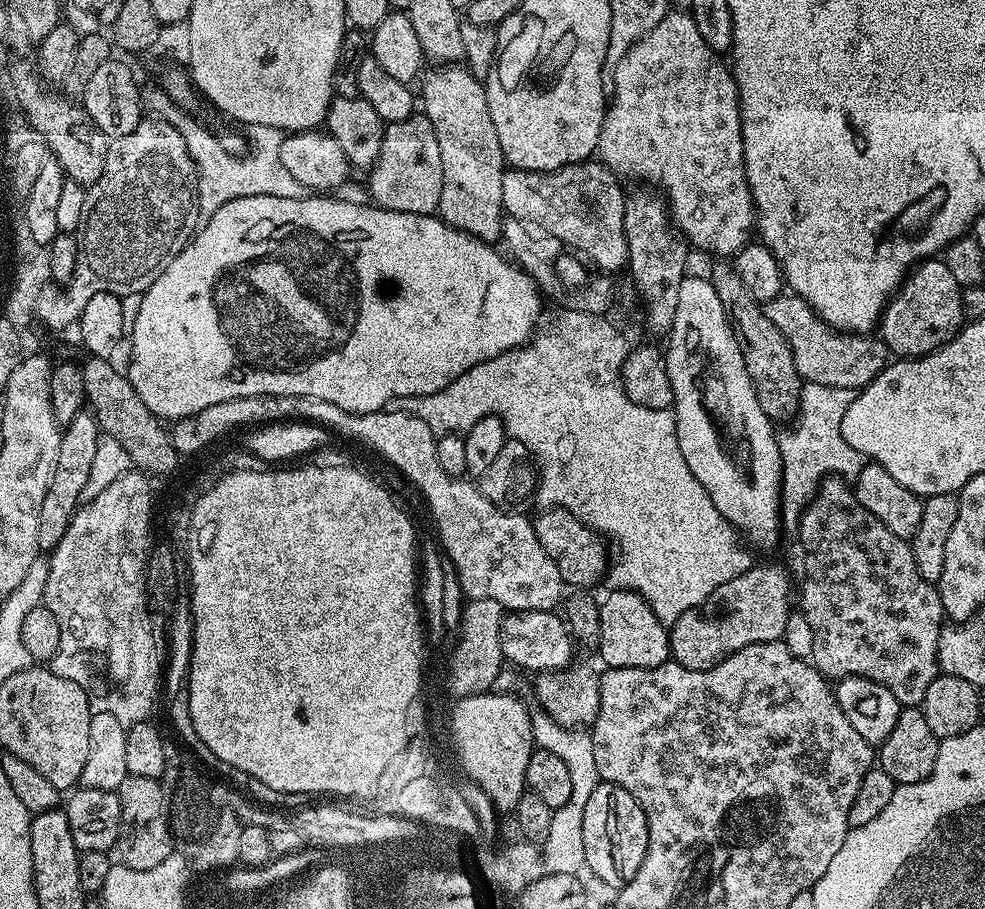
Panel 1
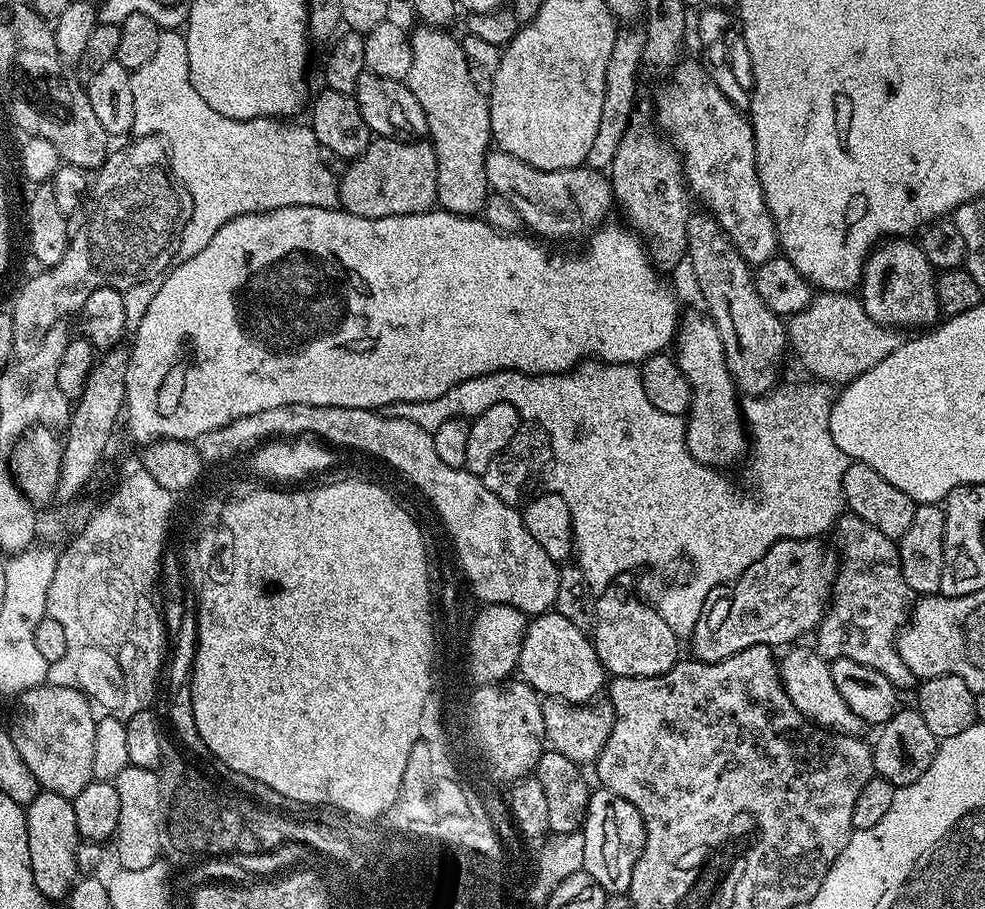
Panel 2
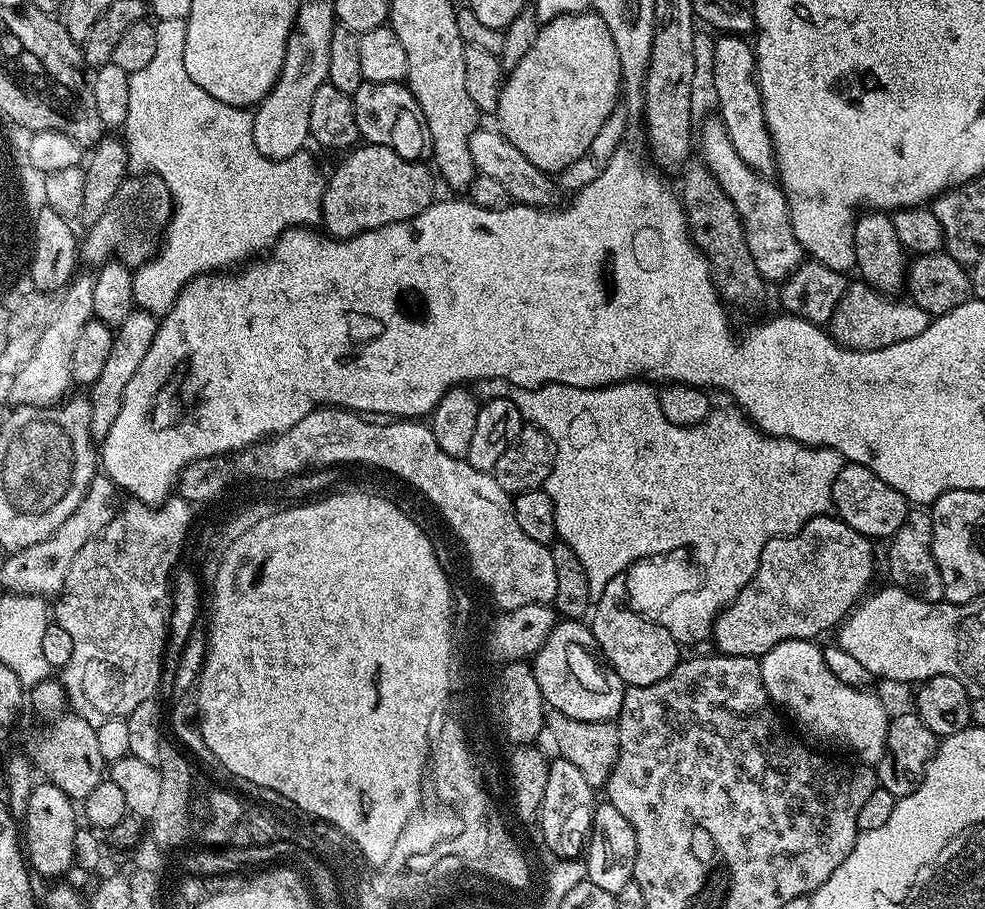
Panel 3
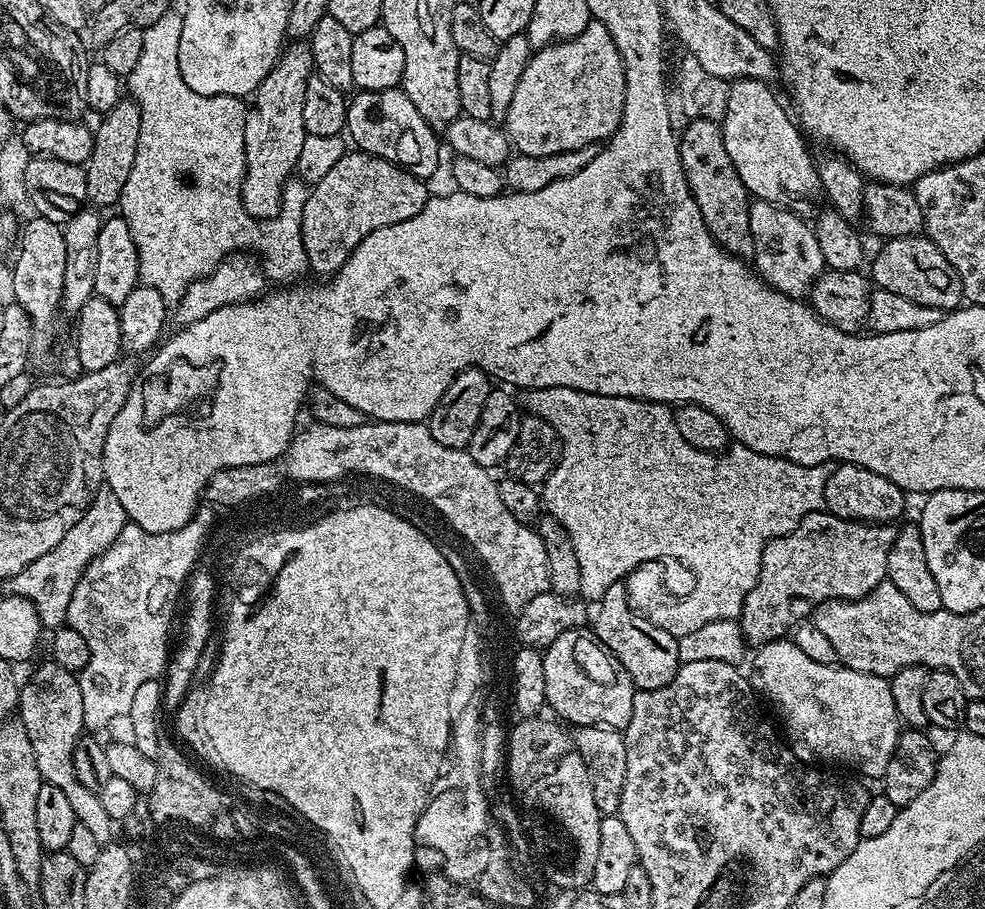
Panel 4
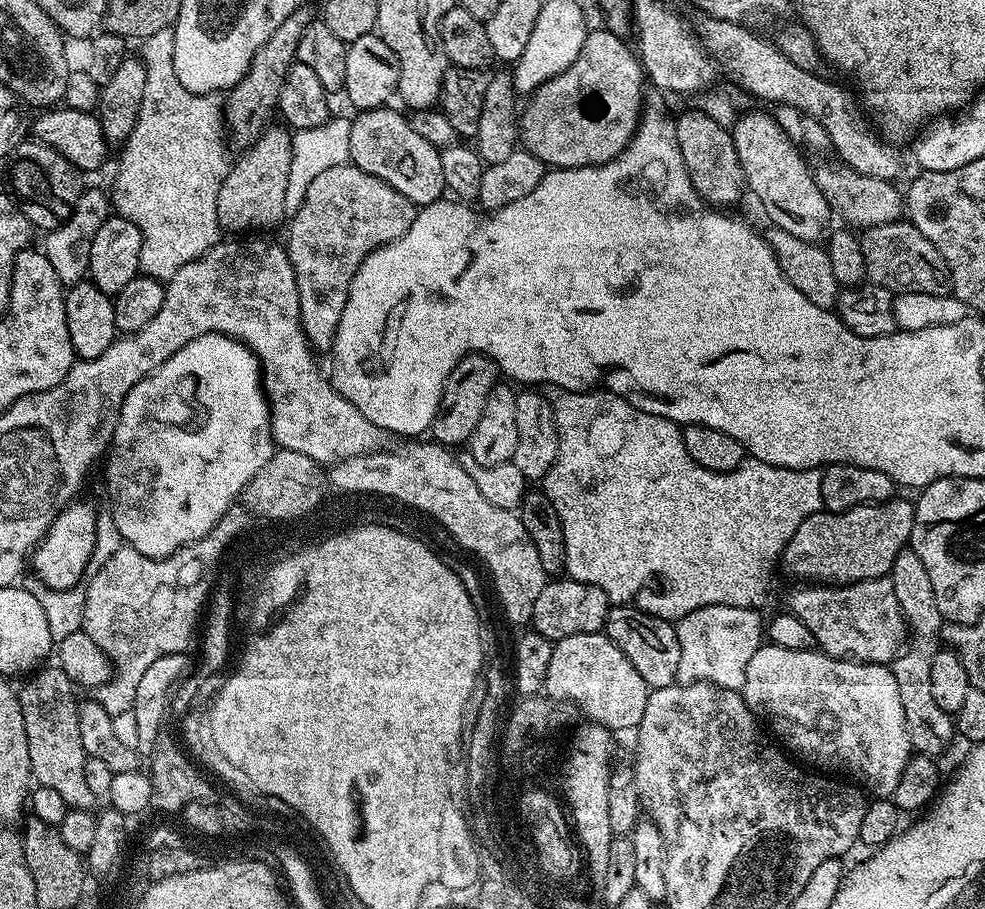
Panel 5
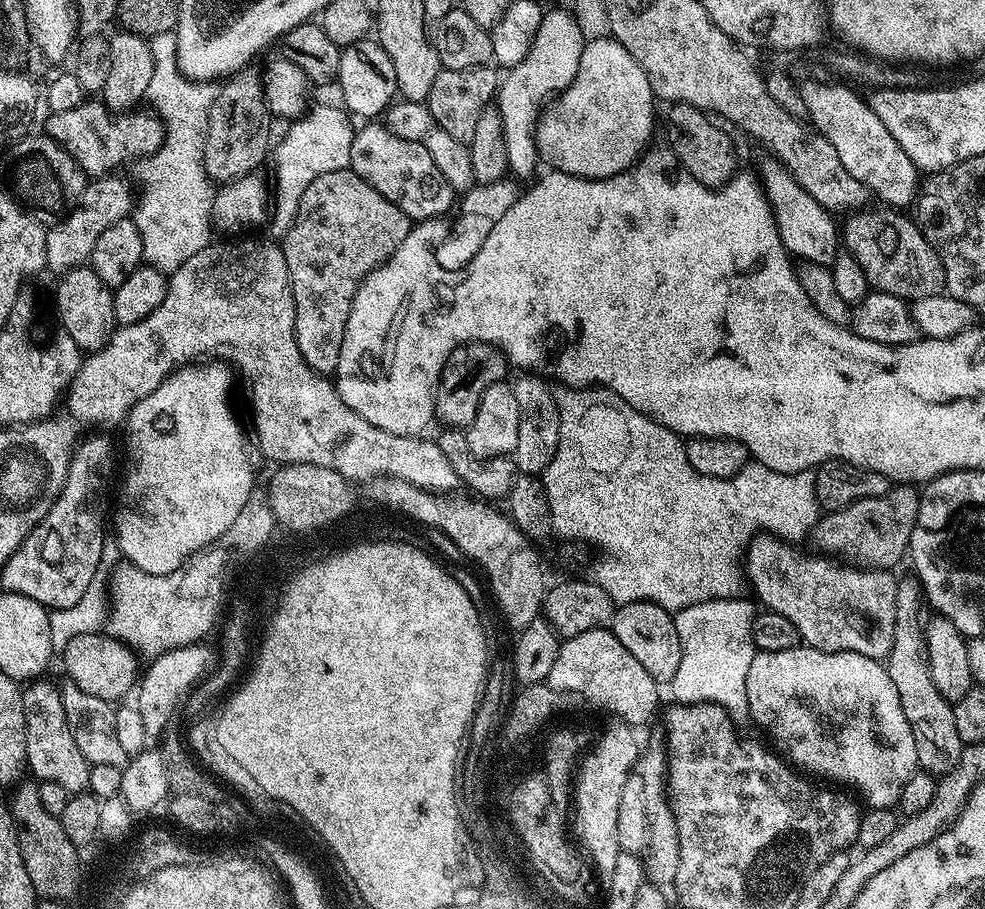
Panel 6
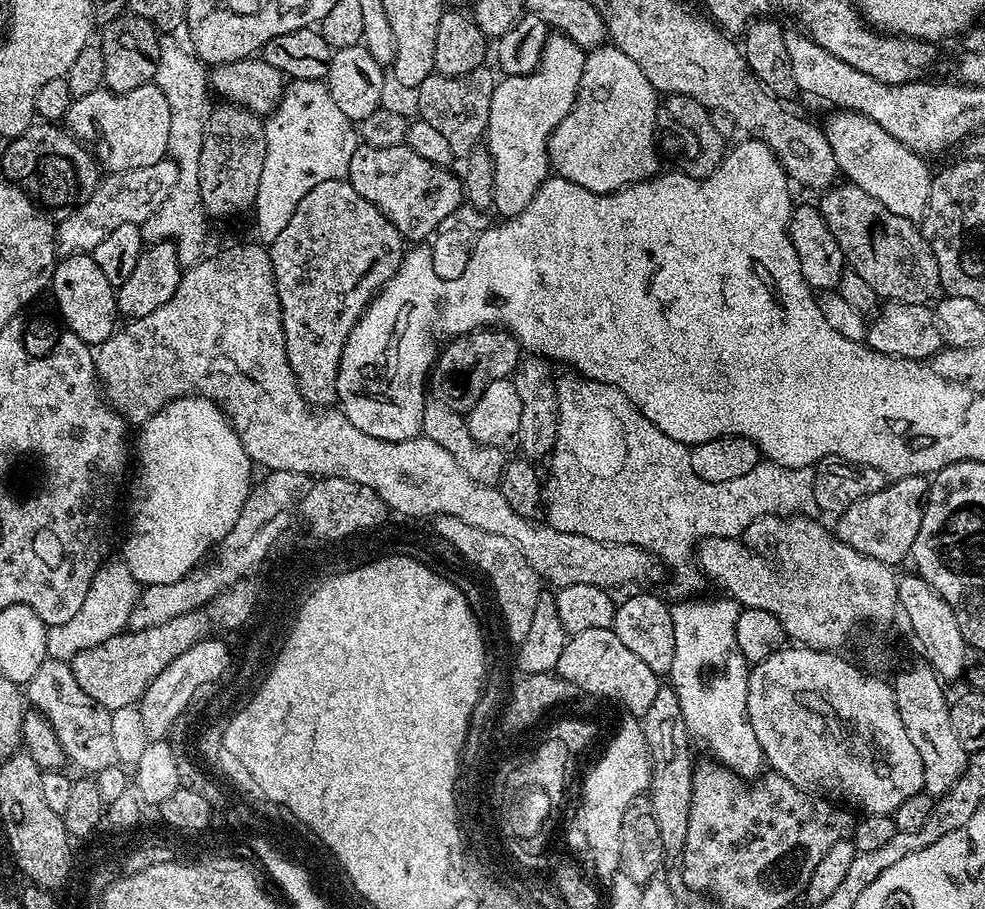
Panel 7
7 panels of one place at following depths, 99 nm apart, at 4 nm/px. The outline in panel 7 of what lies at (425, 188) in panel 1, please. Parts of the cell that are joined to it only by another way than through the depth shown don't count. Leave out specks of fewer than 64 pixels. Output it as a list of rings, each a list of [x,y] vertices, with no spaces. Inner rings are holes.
[[[347,178],[318,182],[294,210],[282,234],[270,246],[272,269],[280,299],[280,317],[284,323],[284,341],[288,364],[296,375],[300,393],[312,406],[332,406],[337,403],[336,379],[342,350],[348,336],[367,310],[380,287],[400,269],[406,251],[406,241],[400,231],[377,210]]]

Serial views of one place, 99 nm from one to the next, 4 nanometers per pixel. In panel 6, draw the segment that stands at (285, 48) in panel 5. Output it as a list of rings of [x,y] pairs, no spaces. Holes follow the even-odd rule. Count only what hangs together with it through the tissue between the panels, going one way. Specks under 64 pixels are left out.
[[[236,74],[219,85],[214,106],[210,106],[208,129],[204,135],[204,169],[208,179],[223,186],[251,176],[270,156],[273,117],[264,102],[261,83],[248,74]]]

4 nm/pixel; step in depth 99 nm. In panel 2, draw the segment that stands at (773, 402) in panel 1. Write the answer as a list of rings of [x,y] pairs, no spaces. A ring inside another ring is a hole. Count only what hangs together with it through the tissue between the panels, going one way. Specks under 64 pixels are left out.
[[[707,210],[693,211],[686,226],[687,263],[692,263],[696,284],[704,295],[703,307],[720,327],[724,353],[739,391],[745,397],[766,396],[777,387],[780,359],[789,347],[786,324],[766,306],[756,289],[753,265],[747,264],[726,230]]]

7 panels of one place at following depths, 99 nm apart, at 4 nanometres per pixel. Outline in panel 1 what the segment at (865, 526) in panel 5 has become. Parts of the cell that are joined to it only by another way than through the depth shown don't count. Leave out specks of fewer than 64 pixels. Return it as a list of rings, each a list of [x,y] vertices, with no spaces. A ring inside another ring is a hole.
[[[760,564],[746,569],[738,578],[730,578],[706,602],[686,610],[670,626],[668,647],[673,661],[690,670],[706,670],[746,646],[781,639],[786,622],[794,612],[794,584],[784,568]]]

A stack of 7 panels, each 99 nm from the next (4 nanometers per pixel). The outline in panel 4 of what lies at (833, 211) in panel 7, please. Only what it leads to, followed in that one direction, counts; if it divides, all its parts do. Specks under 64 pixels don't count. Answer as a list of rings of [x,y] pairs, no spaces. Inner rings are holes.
[[[923,235],[903,236],[891,237],[883,244],[870,271],[871,281],[877,287],[909,298],[918,305],[934,306],[945,312],[955,311],[963,305],[961,278],[932,240]]]

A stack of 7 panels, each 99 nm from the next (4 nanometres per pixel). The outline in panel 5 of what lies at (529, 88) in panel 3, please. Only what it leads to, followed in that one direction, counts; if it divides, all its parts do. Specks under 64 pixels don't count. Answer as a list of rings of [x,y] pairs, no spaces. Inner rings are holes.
[[[607,30],[589,31],[578,58],[574,58],[570,67],[527,97],[528,105],[525,108],[523,105],[518,116],[518,140],[523,151],[532,152],[544,165],[552,168],[581,168],[610,162],[636,132],[644,103],[645,80],[637,53],[625,37]]]

